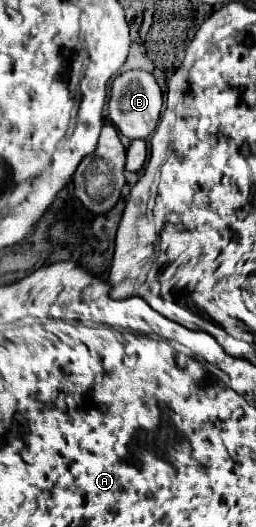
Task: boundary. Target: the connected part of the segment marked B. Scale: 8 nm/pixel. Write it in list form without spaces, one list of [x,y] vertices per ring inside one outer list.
[[[125,71],[113,81],[111,99],[109,99],[109,117],[113,125],[127,137],[127,139],[147,139],[153,129],[157,127],[159,113],[163,105],[163,93],[147,71]]]

